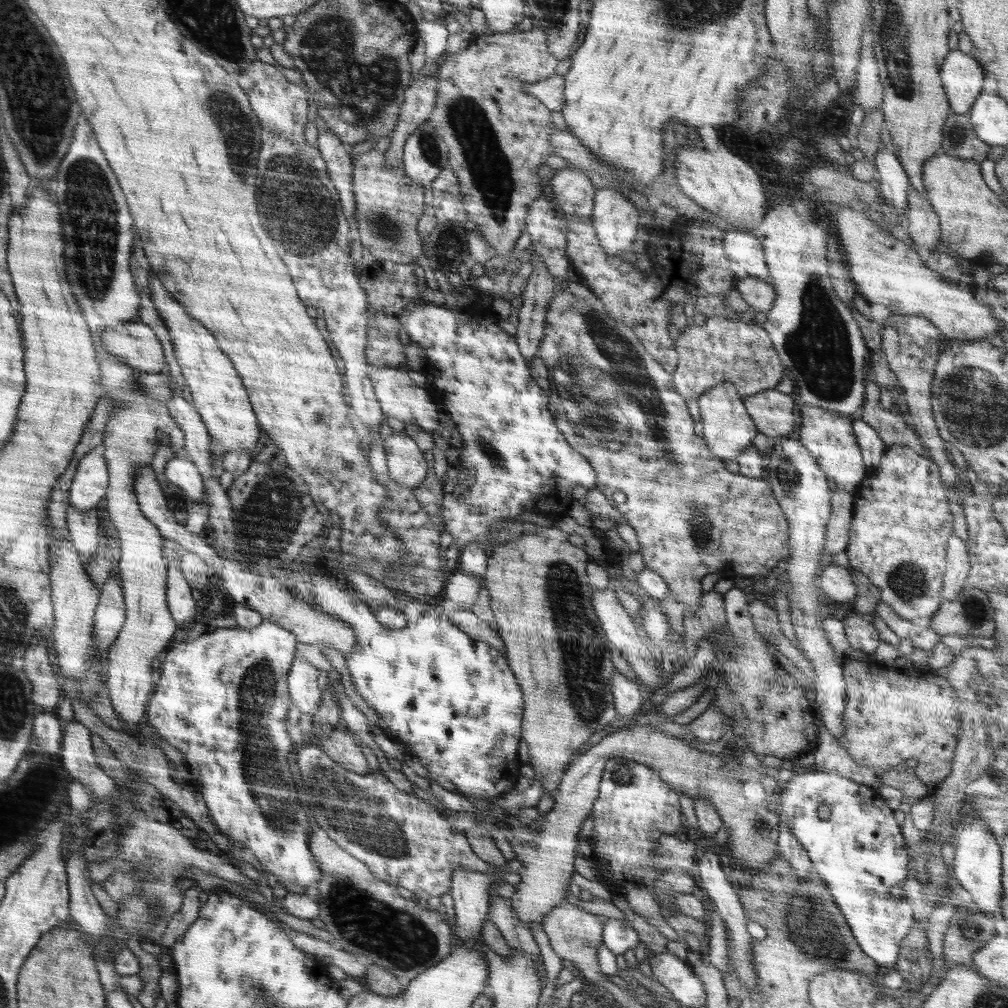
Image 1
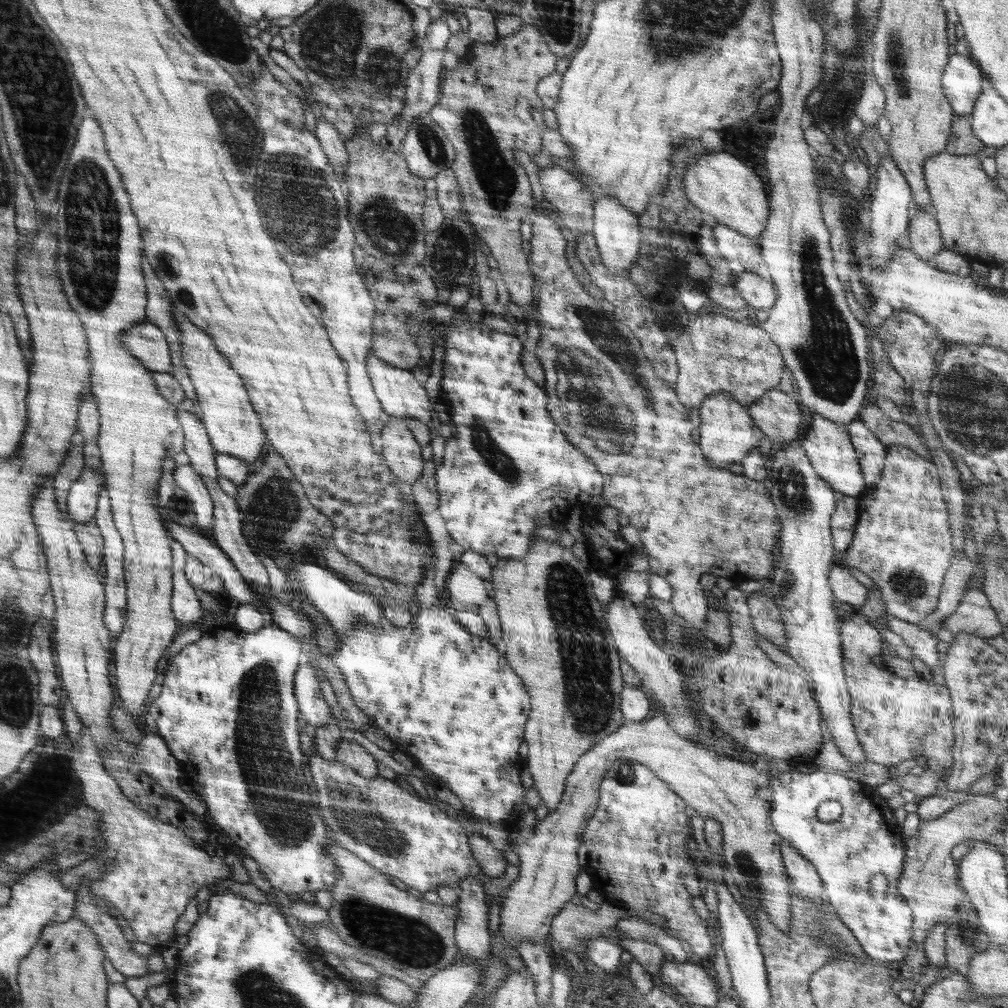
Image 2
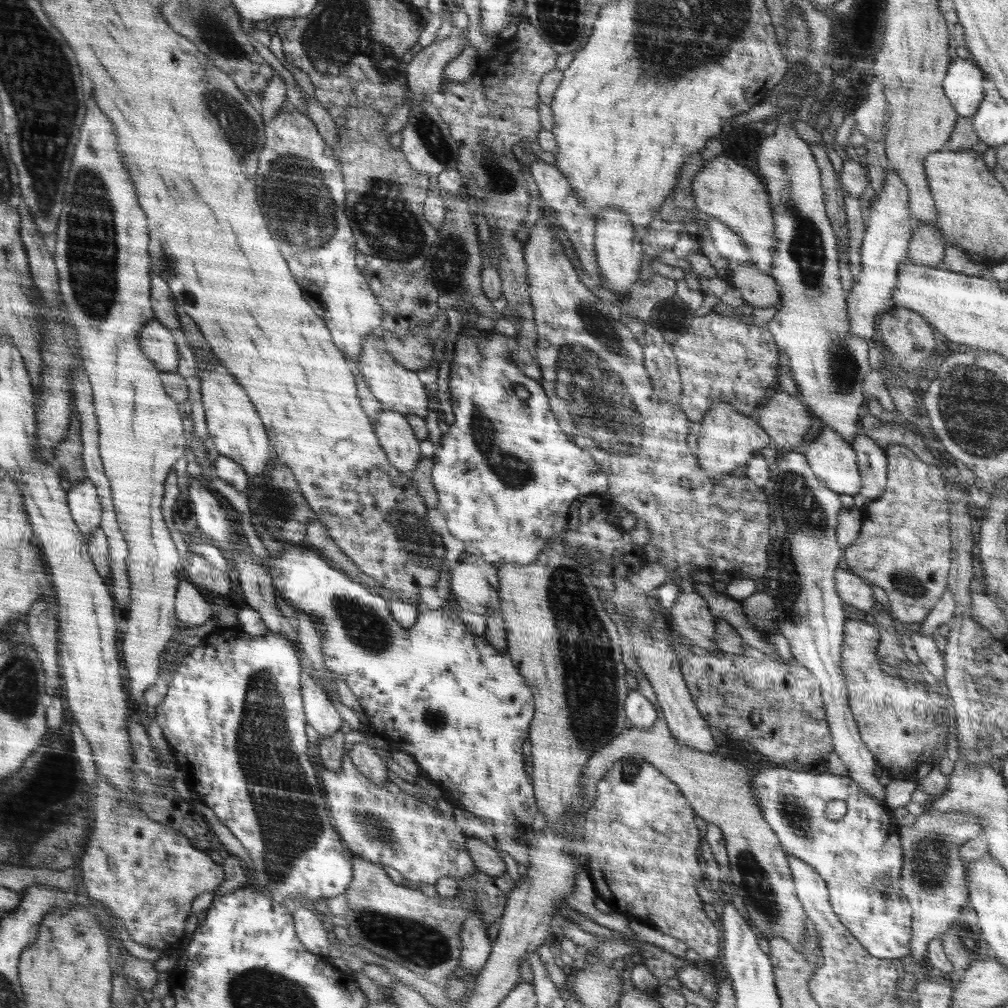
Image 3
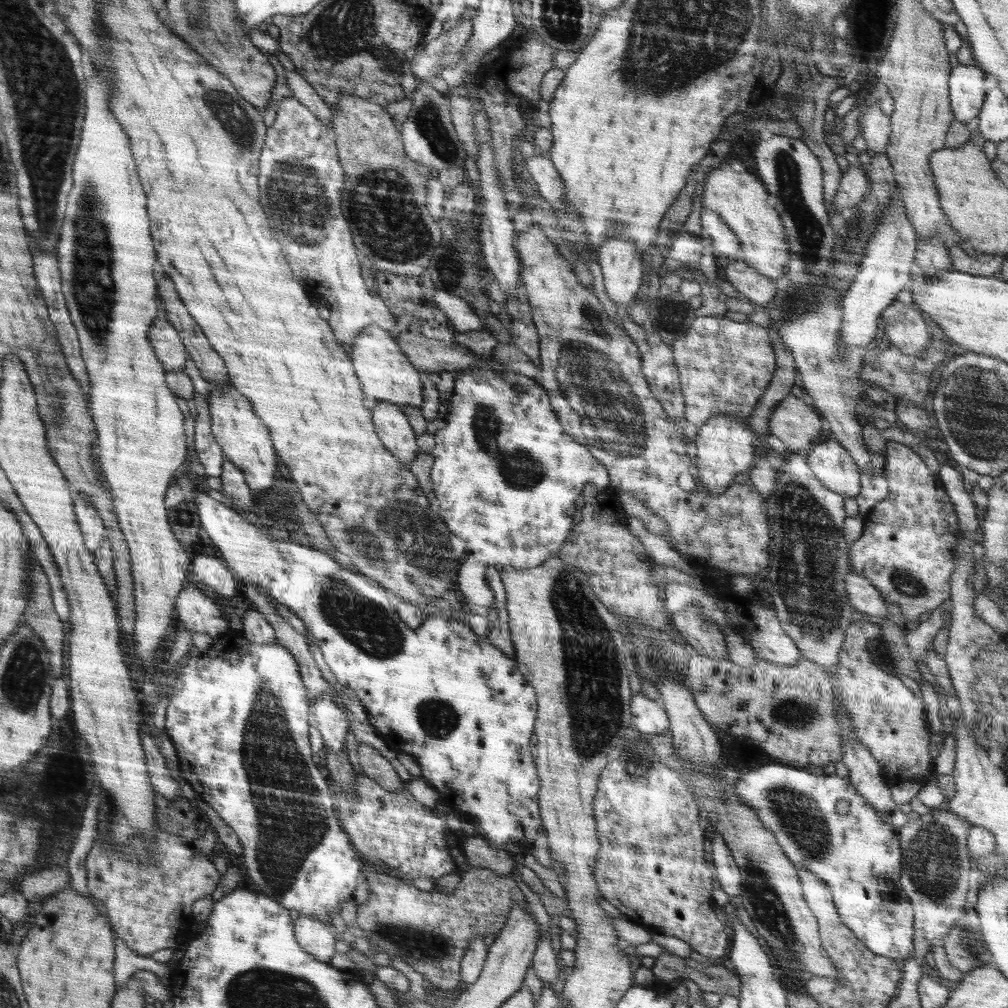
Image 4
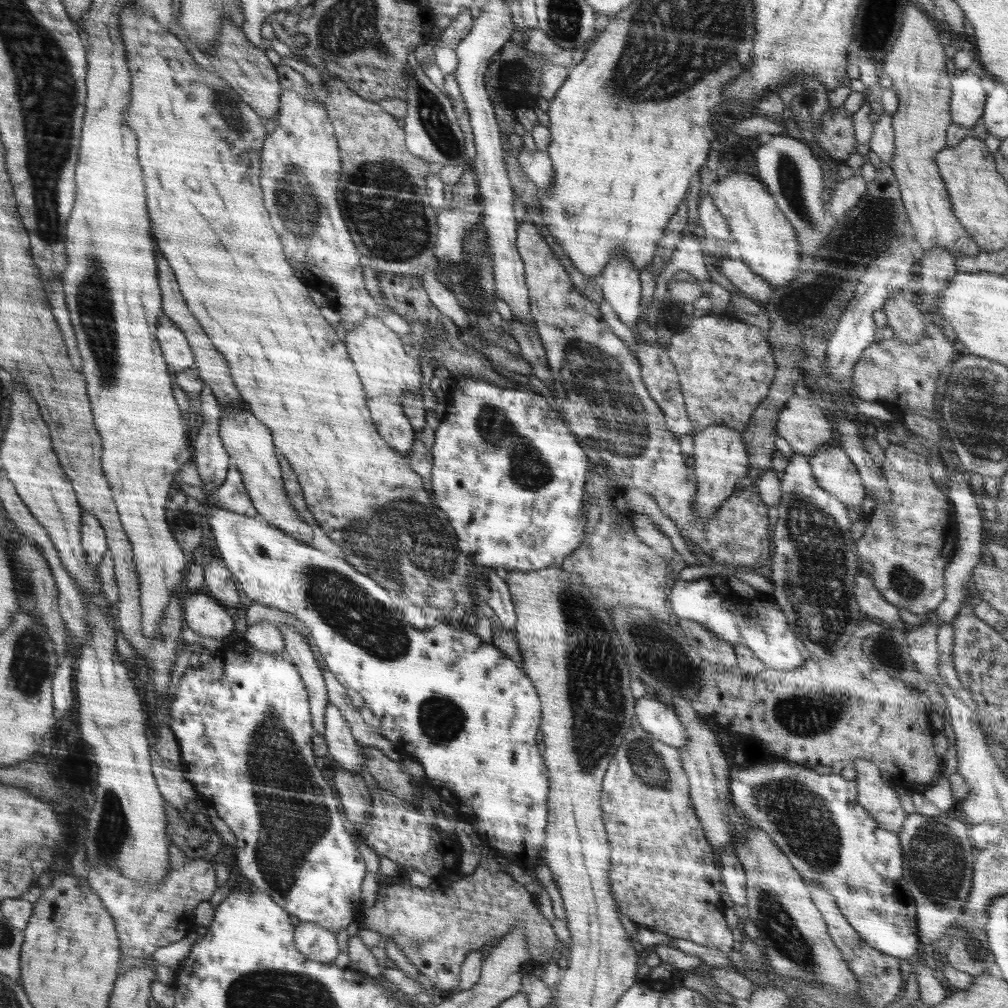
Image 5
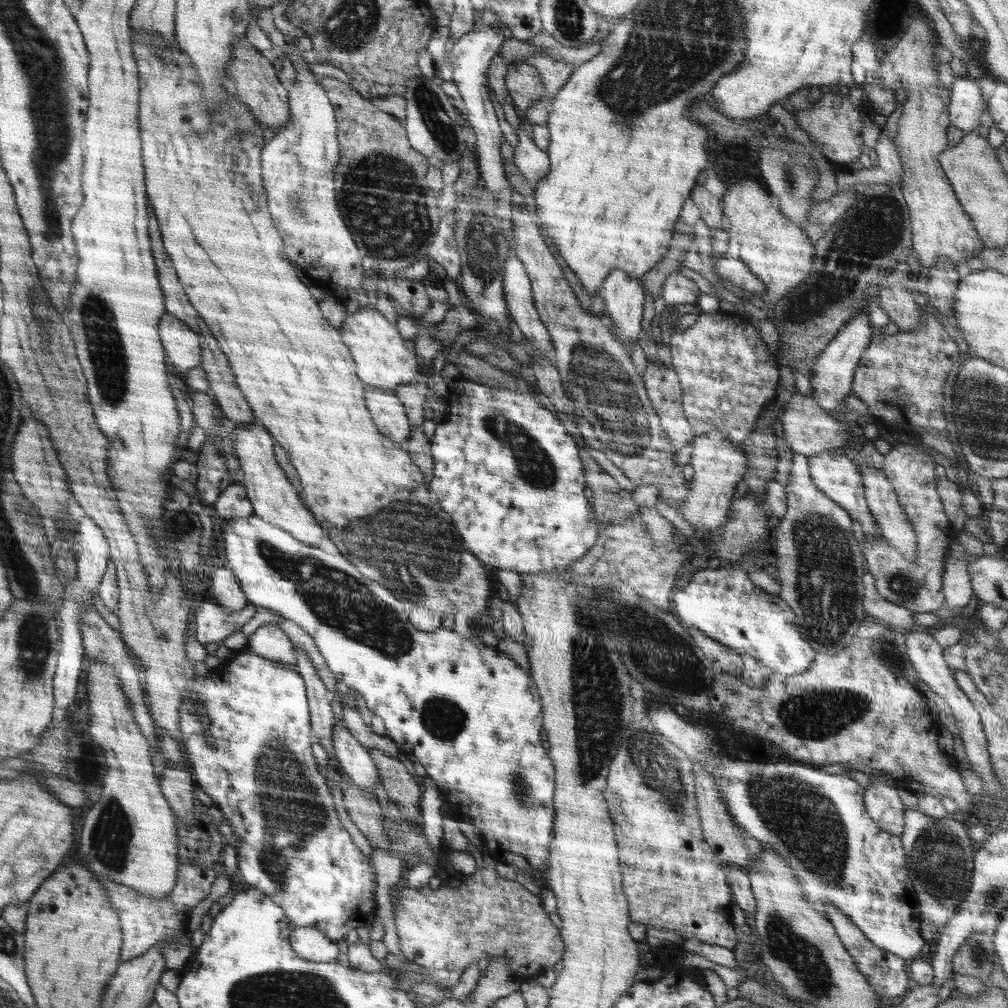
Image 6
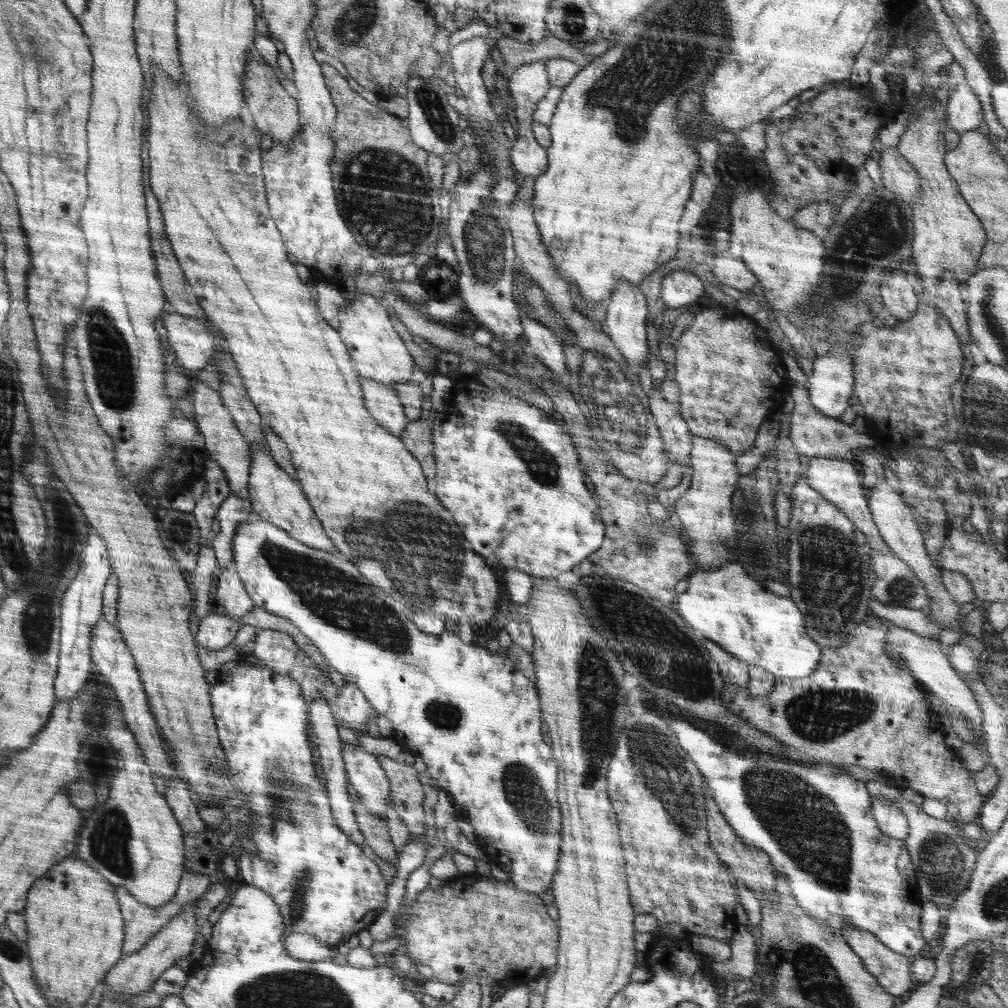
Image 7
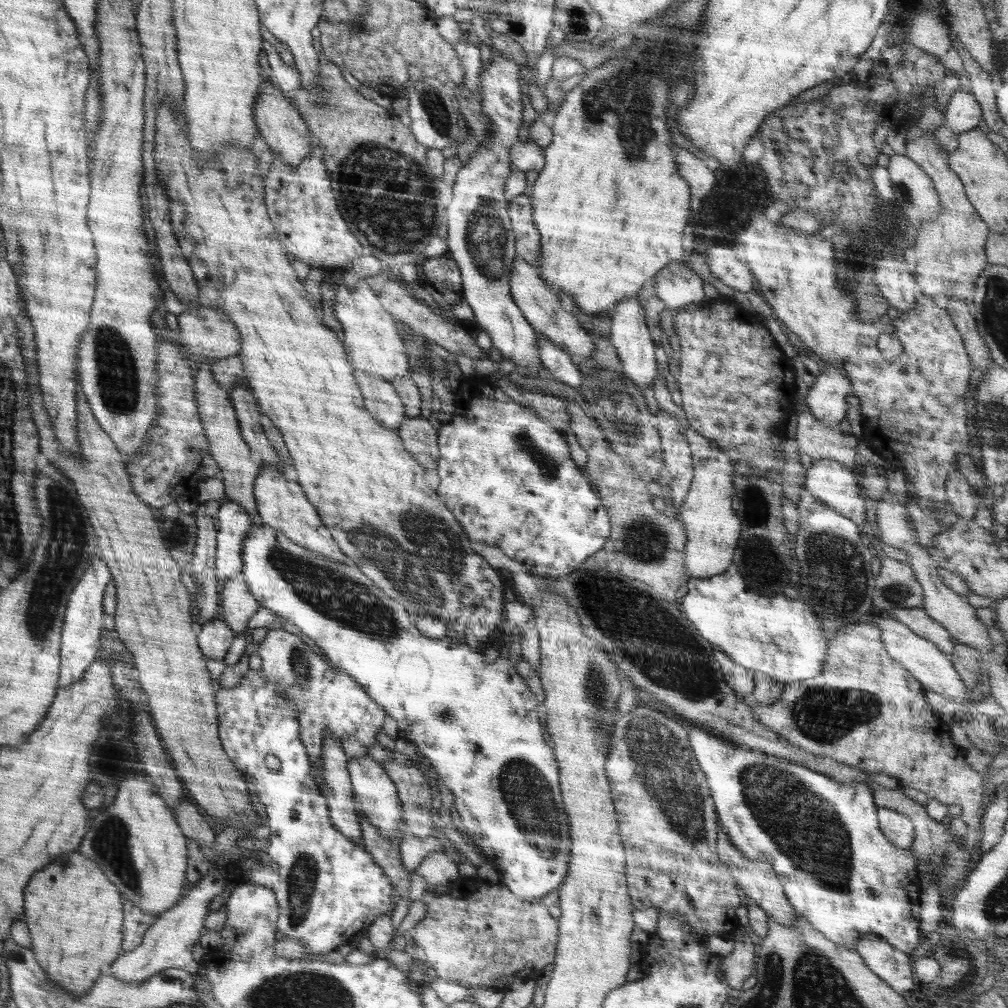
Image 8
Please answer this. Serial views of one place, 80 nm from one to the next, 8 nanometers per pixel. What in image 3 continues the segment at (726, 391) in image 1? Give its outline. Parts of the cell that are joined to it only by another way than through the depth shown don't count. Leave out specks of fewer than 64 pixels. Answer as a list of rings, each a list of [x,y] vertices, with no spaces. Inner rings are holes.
[[[728,403],[715,404],[700,421],[698,452],[695,456],[702,470],[711,479],[721,479],[730,475],[739,466],[746,466],[760,450],[772,442],[769,434],[749,415],[738,412]]]

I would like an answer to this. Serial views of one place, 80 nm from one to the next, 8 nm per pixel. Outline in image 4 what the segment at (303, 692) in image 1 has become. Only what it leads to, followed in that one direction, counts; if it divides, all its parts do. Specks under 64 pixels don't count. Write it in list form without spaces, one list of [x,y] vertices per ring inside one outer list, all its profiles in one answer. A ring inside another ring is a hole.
[[[322,694],[311,704],[311,725],[320,730],[327,750],[341,753],[346,751],[346,731],[350,720],[342,713],[332,698]]]

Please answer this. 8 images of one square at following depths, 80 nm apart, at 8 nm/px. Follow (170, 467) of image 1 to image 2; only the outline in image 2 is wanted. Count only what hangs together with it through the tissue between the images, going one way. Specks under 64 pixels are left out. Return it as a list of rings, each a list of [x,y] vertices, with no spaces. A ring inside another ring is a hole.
[[[187,464],[177,466],[173,477],[175,485],[184,490],[192,502],[198,530],[209,536],[214,531],[214,504],[200,475]]]

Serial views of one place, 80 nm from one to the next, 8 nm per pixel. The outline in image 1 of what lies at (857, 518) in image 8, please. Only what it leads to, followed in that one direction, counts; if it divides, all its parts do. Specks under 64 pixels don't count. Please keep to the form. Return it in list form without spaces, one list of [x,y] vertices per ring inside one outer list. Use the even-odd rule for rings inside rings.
[[[804,404],[800,409],[800,430],[798,430],[799,442],[810,452],[810,456],[819,464],[819,469],[827,476],[833,487],[846,489],[852,494],[865,479],[867,471],[862,460],[862,452],[856,444],[853,421],[854,416],[847,417],[811,404]]]

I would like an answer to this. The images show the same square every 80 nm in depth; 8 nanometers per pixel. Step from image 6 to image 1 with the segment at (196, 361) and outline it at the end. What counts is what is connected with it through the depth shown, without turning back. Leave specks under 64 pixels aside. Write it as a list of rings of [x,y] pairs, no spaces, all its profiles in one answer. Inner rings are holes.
[[[143,322],[120,324],[103,332],[108,353],[126,360],[136,373],[162,373],[166,370],[166,350],[159,334]]]

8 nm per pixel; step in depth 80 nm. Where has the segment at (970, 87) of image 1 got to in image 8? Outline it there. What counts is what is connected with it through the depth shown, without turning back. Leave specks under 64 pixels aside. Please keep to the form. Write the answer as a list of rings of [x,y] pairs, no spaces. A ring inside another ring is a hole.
[[[958,87],[947,104],[945,125],[950,127],[957,135],[979,127],[983,115],[979,102],[970,91]]]

